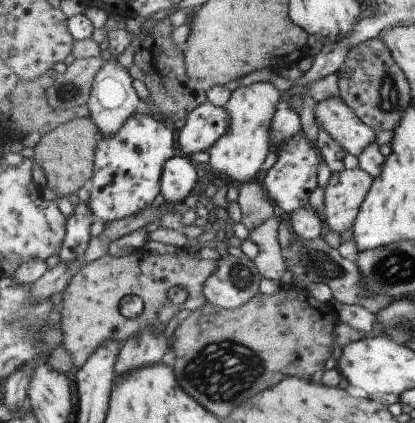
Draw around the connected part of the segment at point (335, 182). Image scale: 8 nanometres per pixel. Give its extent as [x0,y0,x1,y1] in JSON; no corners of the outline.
[323,166,374,234]

